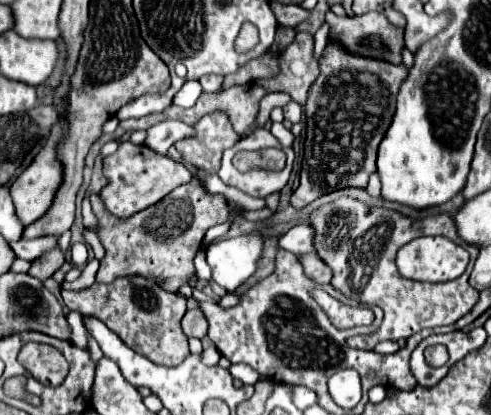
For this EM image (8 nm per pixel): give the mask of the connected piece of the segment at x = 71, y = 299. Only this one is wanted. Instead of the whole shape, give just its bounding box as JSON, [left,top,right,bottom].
[61,276,189,366]

